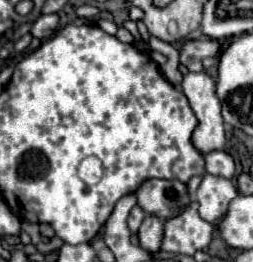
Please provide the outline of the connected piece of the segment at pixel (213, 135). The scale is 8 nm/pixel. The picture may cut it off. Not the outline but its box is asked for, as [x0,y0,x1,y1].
[181,71,225,155]

